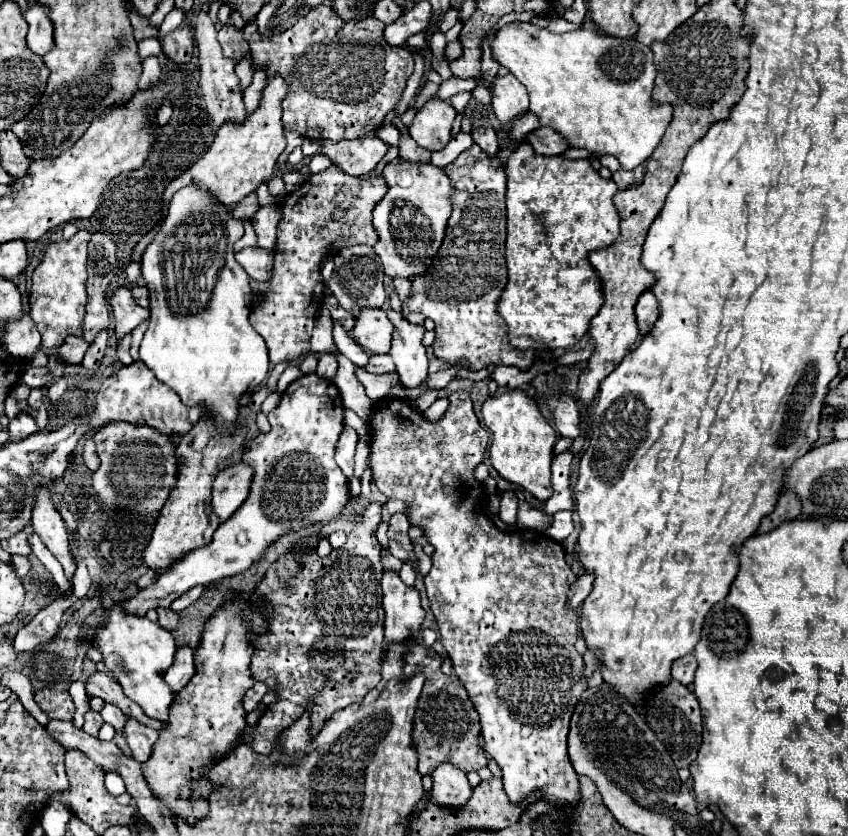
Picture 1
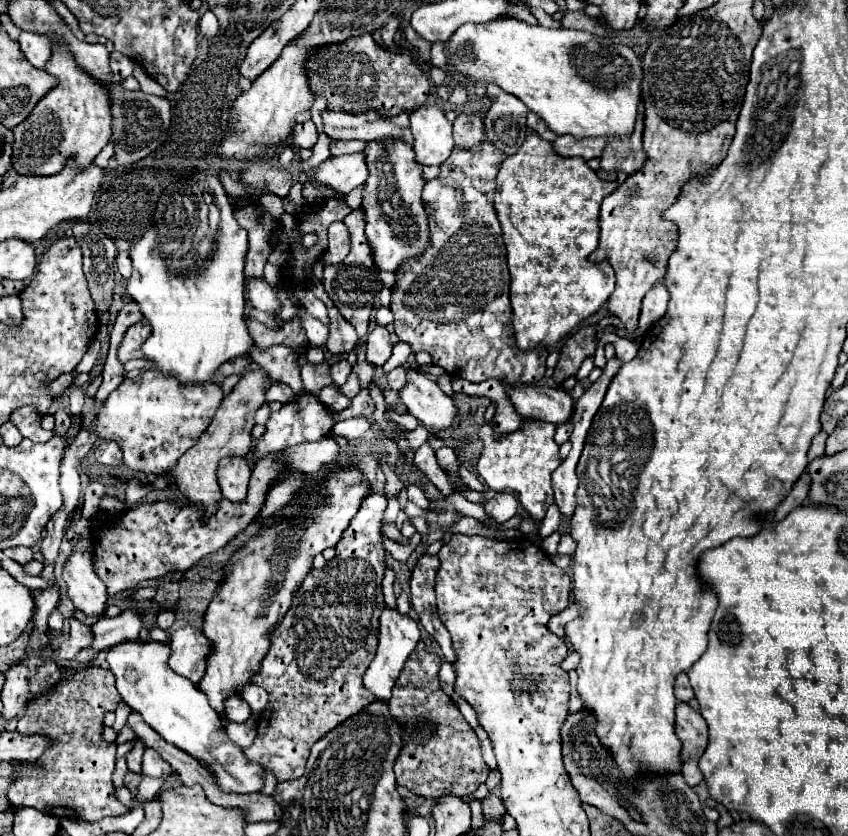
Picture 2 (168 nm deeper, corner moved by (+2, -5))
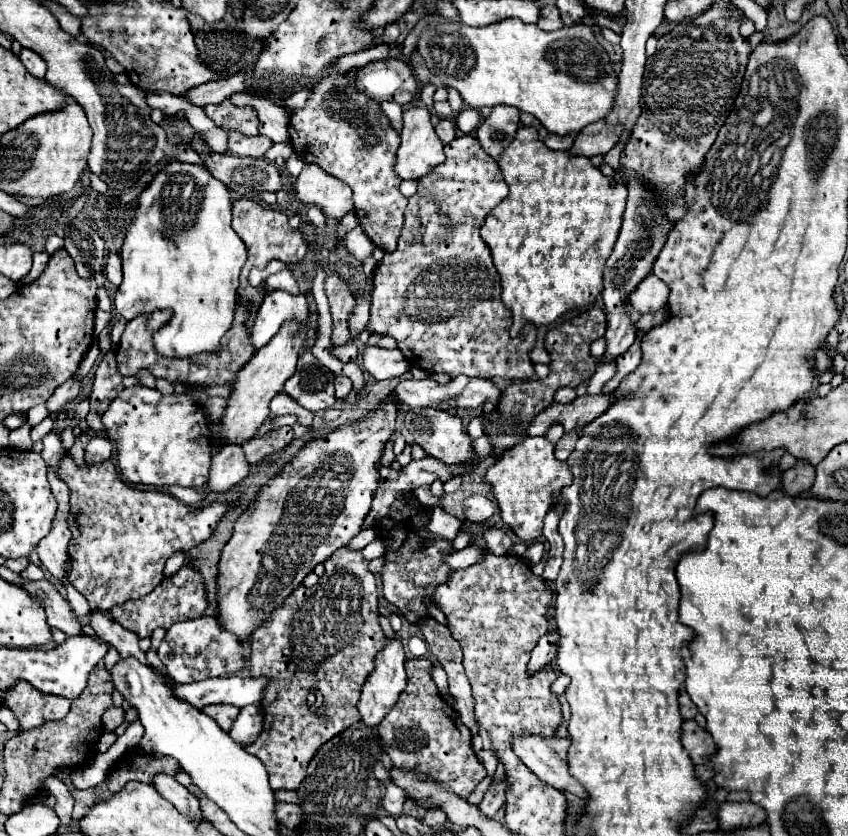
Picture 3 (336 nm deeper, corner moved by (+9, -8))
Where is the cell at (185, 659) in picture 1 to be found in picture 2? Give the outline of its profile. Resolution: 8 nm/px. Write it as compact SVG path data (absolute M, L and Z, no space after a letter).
M180 626L170 634L170 668L198 684L206 674L206 660L212 654L212 644L204 638L202 630L194 626Z

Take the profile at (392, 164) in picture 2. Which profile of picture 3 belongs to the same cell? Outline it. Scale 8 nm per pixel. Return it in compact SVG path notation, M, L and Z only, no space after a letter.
M353 71L345 75L331 73L323 81L309 83L313 91L307 105L291 113L291 143L303 161L321 165L327 173L353 189L361 229L383 253L393 253L407 207L407 197L399 191L403 179L395 173L399 135L381 113L379 103L365 97L365 93L357 93L357 89L349 89L349 81L353 81Z

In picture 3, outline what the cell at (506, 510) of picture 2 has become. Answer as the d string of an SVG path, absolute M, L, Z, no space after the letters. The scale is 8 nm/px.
M473 495L463 501L463 509L465 509L465 519L473 523L483 523L495 513L495 503L483 495Z

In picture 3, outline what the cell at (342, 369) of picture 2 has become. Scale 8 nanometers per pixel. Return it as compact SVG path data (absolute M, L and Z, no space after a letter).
M335 377L335 381L333 381L333 385L335 385L335 391L337 391L337 397L339 399L343 399L343 397L347 397L349 393L351 393L351 389L353 389L353 385L351 385L351 379L347 379L347 377Z

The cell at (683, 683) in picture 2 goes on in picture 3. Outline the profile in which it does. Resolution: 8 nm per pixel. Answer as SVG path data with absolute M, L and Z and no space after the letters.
M685 689L679 691L679 713L681 713L683 719L693 719L695 713L697 713L697 707L693 705L693 701L689 699Z

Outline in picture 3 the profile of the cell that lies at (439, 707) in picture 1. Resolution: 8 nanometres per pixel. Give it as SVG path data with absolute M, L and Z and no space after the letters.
M423 657L405 661L407 687L383 717L377 731L393 767L427 775L441 789L459 797L469 797L487 771L471 749L471 731L459 721L457 711L439 695L431 679L431 669L433 663Z

